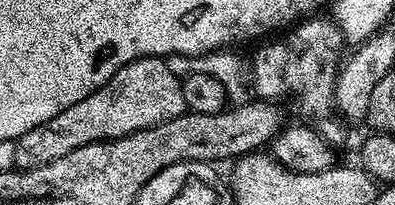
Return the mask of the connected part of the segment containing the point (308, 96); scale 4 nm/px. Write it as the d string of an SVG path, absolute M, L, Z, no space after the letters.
M310 16L287 29L275 42L267 41L254 54L252 60L252 86L259 99L279 100L291 94L298 101L298 110L306 118L315 118L316 129L327 142L338 144L342 138L341 121L326 118L334 110L334 86L338 82L340 58L338 49L344 46L341 31L333 21L322 16Z

